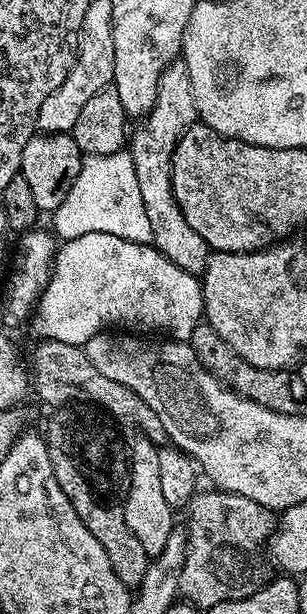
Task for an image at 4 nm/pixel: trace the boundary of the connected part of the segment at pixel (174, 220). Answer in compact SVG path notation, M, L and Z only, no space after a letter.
M182 59L169 64L160 74L160 86L156 90L156 102L148 115L141 117L138 124L133 125L128 136L128 151L132 158L132 166L136 166L136 182L140 186L140 198L144 202L144 210L148 214L148 223L152 226L152 243L164 258L168 258L180 266L180 270L188 270L201 274L206 270L206 259L212 249L206 244L188 222L184 222L184 214L174 197L172 190L172 154L176 150L176 142L180 142L187 130L198 120L196 98L192 98L192 78L188 78L188 70Z

